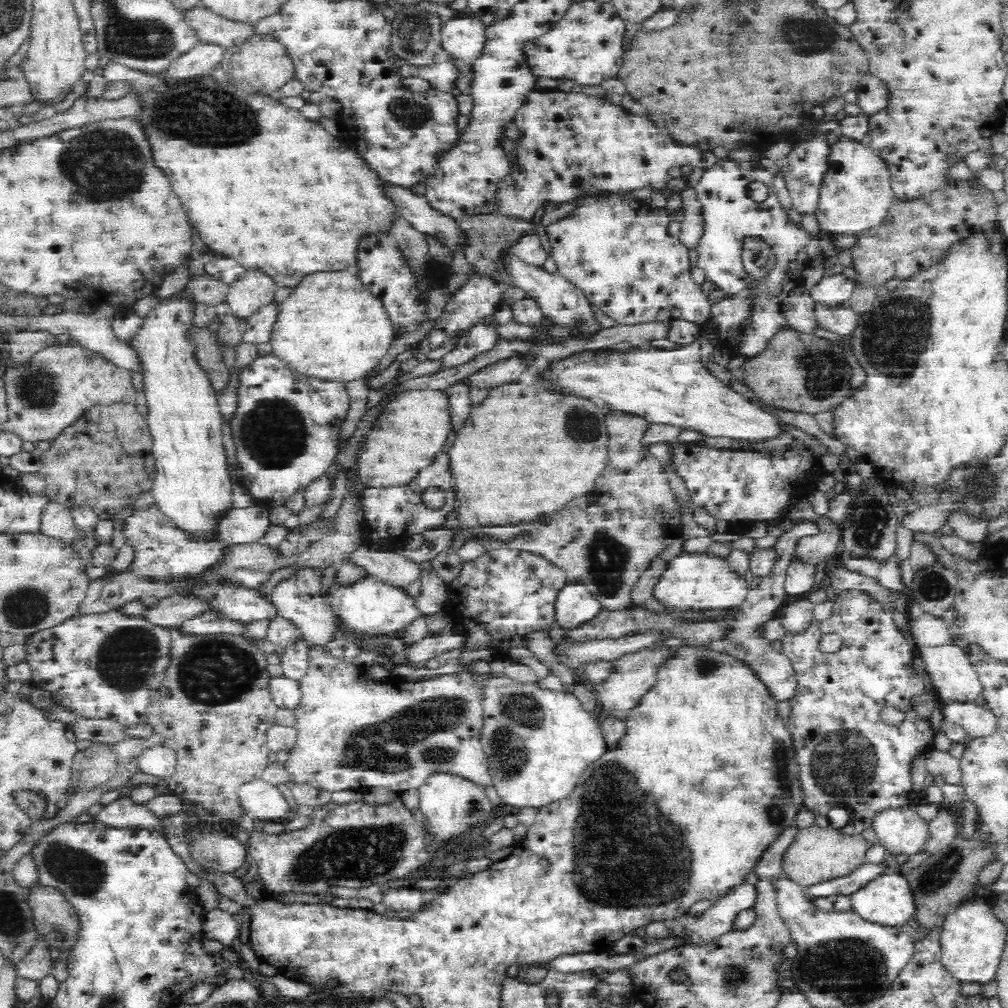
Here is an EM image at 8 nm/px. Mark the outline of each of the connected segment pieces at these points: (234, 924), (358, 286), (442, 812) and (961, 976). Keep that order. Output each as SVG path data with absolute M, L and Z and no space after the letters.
M214 909L204 914L202 921L203 938L207 940L216 940L229 947L235 938L239 938L240 920L233 914L222 909Z
M355 271L311 274L302 278L292 289L288 298L278 304L279 312L269 340L272 344L271 354L292 370L301 375L346 383L365 378L388 354L388 348L397 338L392 319L384 309L383 302L359 281Z
M432 772L417 789L420 793L419 809L423 812L427 838L431 836L435 839L437 849L439 843L448 842L454 836L460 835L461 838L466 830L481 827L495 813L483 785L451 772Z
M982 900L964 902L947 914L941 925L941 963L960 982L985 985L995 979L1007 932L1006 926L992 913L991 907Z

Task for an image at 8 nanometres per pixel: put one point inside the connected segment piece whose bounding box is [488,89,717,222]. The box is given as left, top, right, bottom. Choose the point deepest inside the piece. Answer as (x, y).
(569, 140)

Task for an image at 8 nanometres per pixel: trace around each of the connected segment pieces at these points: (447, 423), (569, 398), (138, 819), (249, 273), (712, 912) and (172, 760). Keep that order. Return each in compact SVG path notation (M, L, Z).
M407 390L384 408L367 436L359 471L365 488L386 488L410 482L441 453L452 428L450 397L446 390Z
M510 382L510 384L500 384L488 391L488 398L474 406L468 420L464 422L464 428L456 430L456 440L452 442L452 448L448 450L450 456L450 472L454 476L454 491L456 492L457 500L459 500L459 513L457 518L460 524L464 526L500 526L500 525L516 525L521 521L533 520L534 518L544 515L546 513L553 514L556 510L566 509L568 502L584 496L594 490L597 480L605 471L607 462L609 460L607 442L609 441L609 434L607 431L607 424L605 423L605 413L590 399L575 395L572 393L560 390L560 392L550 392L548 388L542 388L541 382L534 384L526 384L517 382Z
M122 797L103 807L90 822L110 828L152 828L161 831L159 817L151 815L144 806L135 806Z
M244 270L238 280L229 284L226 304L234 316L248 319L260 308L274 301L275 281L260 270Z
M744 883L734 887L699 917L685 915L683 920L687 933L684 936L692 937L692 943L706 943L725 932L733 932L732 920L736 914L752 909L758 902L758 897L758 887L755 884Z
M154 745L152 748L144 750L136 761L140 772L169 780L175 773L176 760L176 753L172 749Z

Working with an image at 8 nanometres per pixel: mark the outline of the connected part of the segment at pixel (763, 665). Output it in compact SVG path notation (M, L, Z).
M802 519L798 522L797 520L792 521L792 526L788 532L784 532L781 536L778 536L778 540L772 547L776 553L776 562L774 568L770 570L770 574L761 577L761 582L756 588L750 589L747 592L744 602L733 609L732 615L729 620L726 621L722 626L722 640L724 644L723 653L728 654L731 658L740 660L745 666L748 666L755 674L756 677L767 687L769 694L774 698L776 702L790 701L790 698L794 696L796 689L796 680L794 677L794 672L792 671L791 663L787 660L786 657L780 655L778 652L775 652L770 645L770 641L763 635L763 624L776 618L776 611L782 607L784 600L786 600L788 594L785 591L785 578L787 575L787 566L794 561L795 554L797 551L798 543L801 538L805 536L812 536L819 532L818 526L814 521L808 519Z

